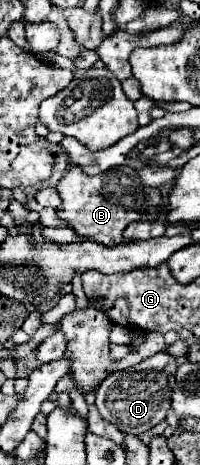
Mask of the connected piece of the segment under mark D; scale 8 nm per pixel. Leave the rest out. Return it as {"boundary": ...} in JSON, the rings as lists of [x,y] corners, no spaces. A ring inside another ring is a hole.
{"boundary":[[[159,351],[157,355],[143,359],[135,367],[115,371],[97,387],[95,405],[97,409],[101,409],[101,415],[109,419],[109,423],[117,425],[121,433],[133,433],[133,435],[147,433],[157,423],[161,423],[171,409],[171,393],[175,385],[177,367],[179,367],[177,357]]]}

